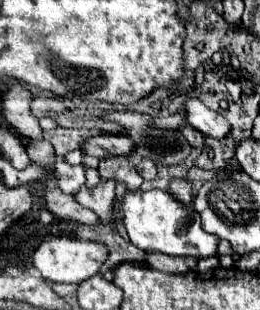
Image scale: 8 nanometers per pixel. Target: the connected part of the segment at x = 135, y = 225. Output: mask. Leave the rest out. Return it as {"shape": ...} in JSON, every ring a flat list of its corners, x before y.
{"shape":[[126,191,122,199,114,203,114,223,124,225,128,239,142,251,158,251,166,255,190,255,196,259,216,253,218,237,202,231,198,213,194,207,182,207,166,191]]}

